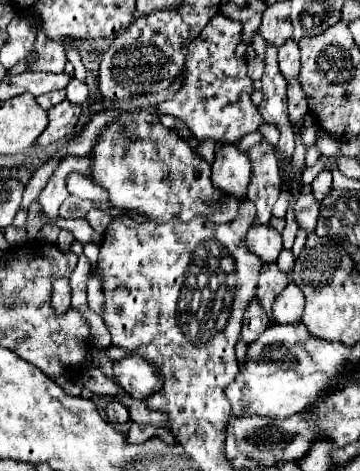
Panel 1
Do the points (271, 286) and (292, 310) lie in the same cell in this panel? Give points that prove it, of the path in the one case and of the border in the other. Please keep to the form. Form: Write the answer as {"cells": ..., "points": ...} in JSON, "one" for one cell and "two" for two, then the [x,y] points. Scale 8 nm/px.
{"cells":"two","points":[[277,324],[272,315],[272,307],[278,295],[291,282]]}

